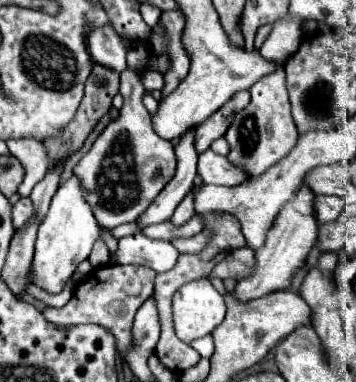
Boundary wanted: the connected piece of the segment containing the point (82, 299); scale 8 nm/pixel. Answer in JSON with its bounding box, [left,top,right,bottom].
[44,265,156,353]

